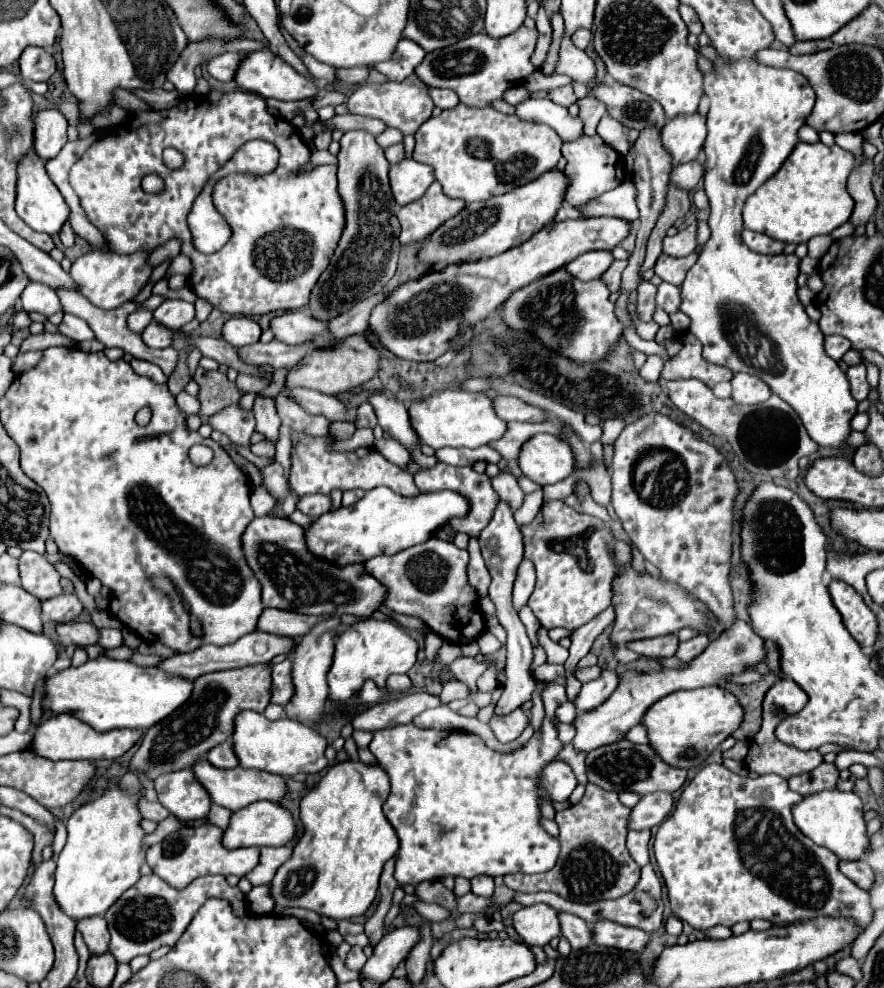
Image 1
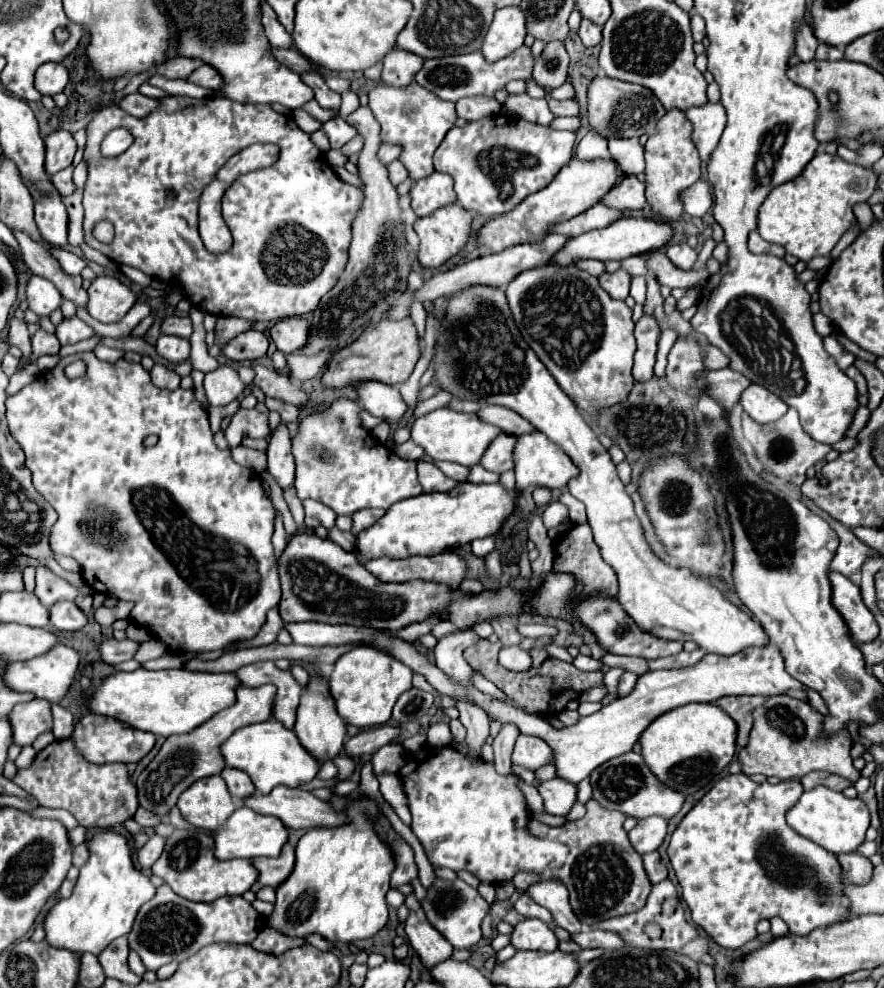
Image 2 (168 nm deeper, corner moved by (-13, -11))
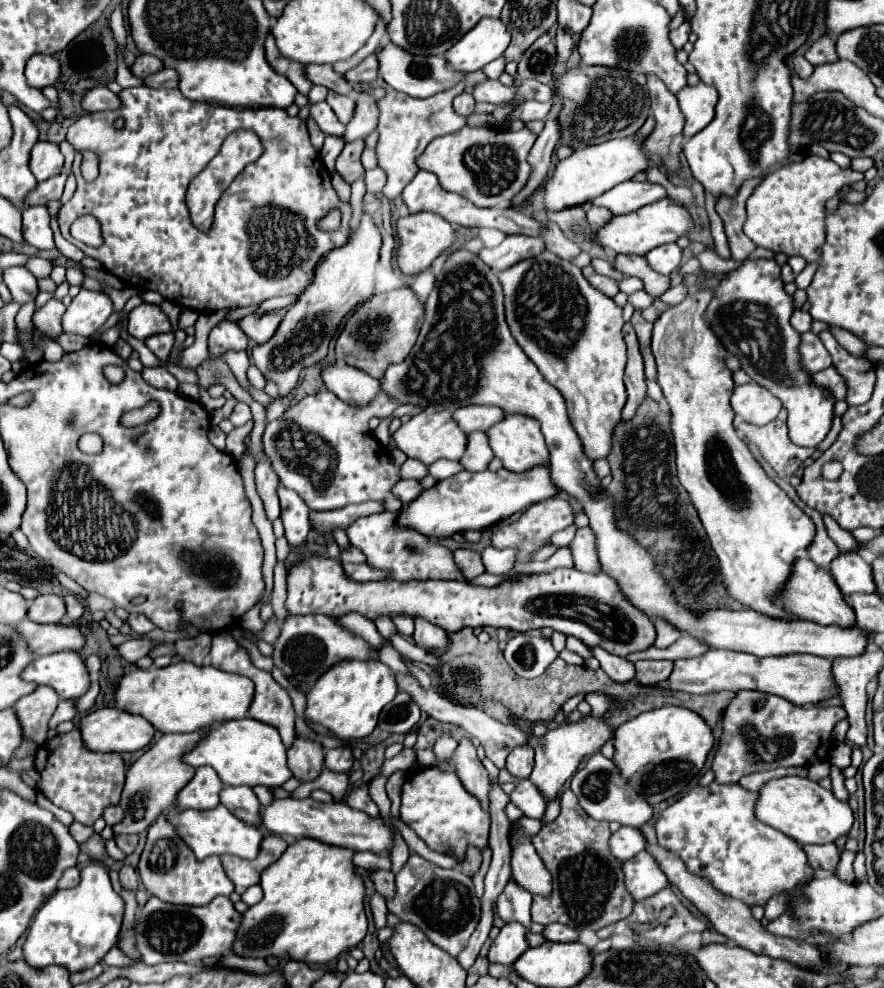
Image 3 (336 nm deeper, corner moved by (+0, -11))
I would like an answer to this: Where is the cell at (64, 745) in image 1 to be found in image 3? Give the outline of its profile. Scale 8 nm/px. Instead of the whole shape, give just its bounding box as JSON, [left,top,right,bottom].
[80,707,154,751]

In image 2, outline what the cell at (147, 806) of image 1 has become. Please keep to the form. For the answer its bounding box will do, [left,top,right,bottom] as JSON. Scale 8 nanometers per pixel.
[133,807,163,827]

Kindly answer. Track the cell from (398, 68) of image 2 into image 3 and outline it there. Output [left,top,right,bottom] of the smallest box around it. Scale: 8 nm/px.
[344,55,378,83]

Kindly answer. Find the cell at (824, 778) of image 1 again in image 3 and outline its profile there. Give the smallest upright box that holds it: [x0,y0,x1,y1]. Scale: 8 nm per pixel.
[808,761,830,781]

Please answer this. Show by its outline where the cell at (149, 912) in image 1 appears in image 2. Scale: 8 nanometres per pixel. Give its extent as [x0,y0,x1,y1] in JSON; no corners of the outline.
[129,885,263,971]

